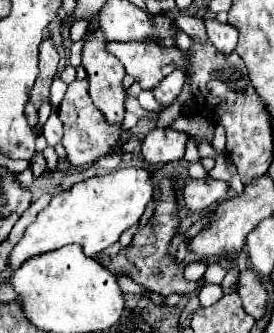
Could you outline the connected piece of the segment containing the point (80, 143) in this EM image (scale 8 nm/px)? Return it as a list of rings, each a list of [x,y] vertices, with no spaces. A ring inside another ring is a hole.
[[[87,79],[75,80],[75,83],[69,85],[65,99],[59,107],[59,117],[65,125],[65,137],[63,137],[63,147],[67,151],[67,161],[75,167],[89,167],[89,163],[97,161],[103,155],[109,155],[117,141],[121,139],[123,127],[107,123],[103,113],[91,103],[89,97],[89,83]]]

